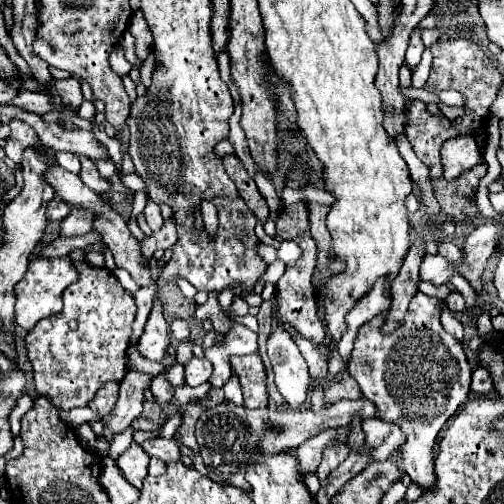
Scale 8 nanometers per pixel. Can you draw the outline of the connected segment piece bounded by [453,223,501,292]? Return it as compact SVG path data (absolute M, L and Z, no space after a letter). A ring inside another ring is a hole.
M485 223L483 227L477 227L471 231L471 235L463 241L461 251L465 255L463 265L453 265L463 275L475 291L483 291L481 276L487 259L495 251L495 235L501 229L495 223Z

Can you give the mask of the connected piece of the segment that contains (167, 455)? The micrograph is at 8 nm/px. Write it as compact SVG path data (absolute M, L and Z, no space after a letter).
M155 437L155 439L149 439L149 441L141 443L141 447L143 447L143 451L145 451L149 457L159 457L159 459L163 459L165 463L169 463L169 461L179 461L179 459L181 459L179 447L175 445L173 439Z

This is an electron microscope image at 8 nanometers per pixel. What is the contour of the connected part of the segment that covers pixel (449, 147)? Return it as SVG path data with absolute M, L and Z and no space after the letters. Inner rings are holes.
M457 135L443 143L441 159L443 159L445 177L453 181L463 171L483 163L483 153L477 147L477 141L473 139L473 135Z

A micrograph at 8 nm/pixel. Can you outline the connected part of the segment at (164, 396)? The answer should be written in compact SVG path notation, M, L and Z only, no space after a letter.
M164 374L153 378L150 389L157 402L168 402L173 397L174 386L167 381Z

